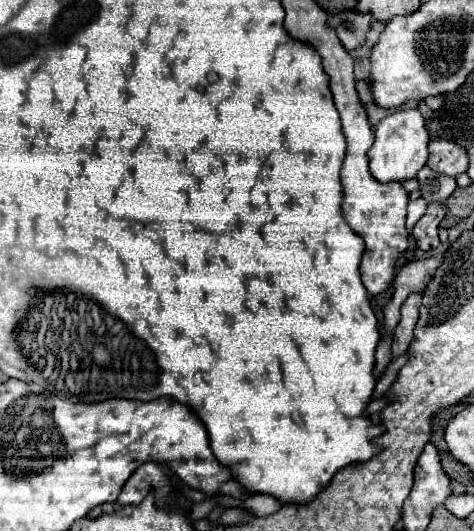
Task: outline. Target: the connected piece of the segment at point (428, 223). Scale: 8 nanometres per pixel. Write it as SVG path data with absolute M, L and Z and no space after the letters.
M430 203L424 217L414 225L412 229L412 235L416 239L416 245L418 249L422 251L432 251L440 245L440 239L438 239L438 227L440 227L440 221L444 219L446 211L440 203Z

